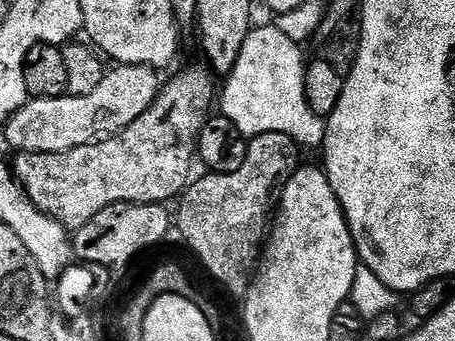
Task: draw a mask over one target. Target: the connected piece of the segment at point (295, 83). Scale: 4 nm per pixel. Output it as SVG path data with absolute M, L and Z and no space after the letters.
M274 25L256 26L249 37L245 37L245 45L241 45L241 57L237 57L237 65L226 76L224 83L227 84L221 87L221 114L233 121L242 135L254 137L265 133L285 133L285 137L289 137L300 148L322 148L323 139L327 136L327 125L324 116L313 113L313 109L309 109L309 101L305 101L303 50L300 44L289 40Z

